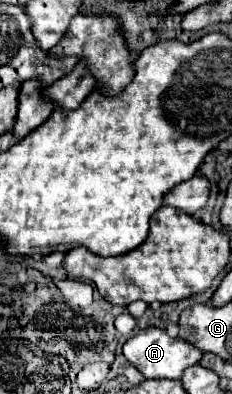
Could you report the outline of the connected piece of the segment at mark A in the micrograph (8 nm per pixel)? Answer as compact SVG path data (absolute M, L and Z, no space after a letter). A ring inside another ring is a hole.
M146 328L132 336L124 344L124 356L130 364L134 364L144 378L182 378L182 372L194 364L200 362L202 352L196 346L190 346L190 342L184 342L182 338L170 338L162 328Z

